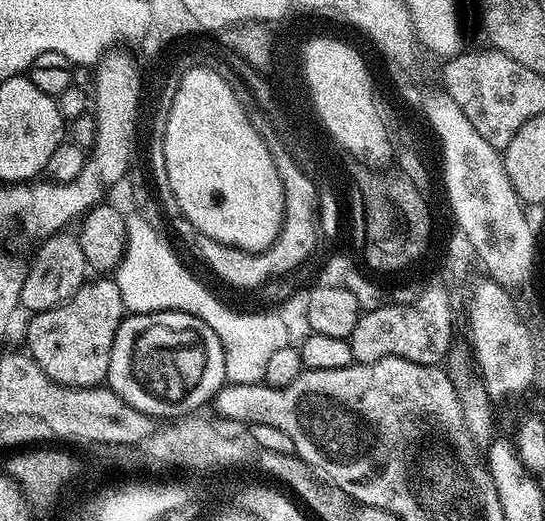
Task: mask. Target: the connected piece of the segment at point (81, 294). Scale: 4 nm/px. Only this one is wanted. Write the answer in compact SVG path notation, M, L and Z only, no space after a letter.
M109 277L86 281L65 303L32 316L29 323L28 354L51 381L64 387L95 387L106 382L111 345L127 312L119 285Z

